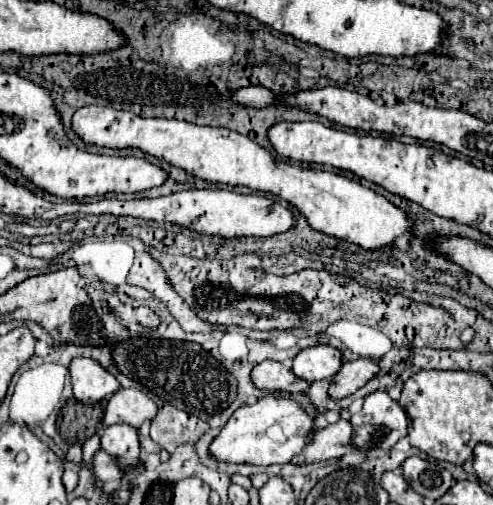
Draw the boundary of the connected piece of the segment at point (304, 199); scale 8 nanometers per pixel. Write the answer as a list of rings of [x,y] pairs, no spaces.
[[[88,105],[76,109],[72,117],[72,131],[86,143],[86,145],[96,145],[96,147],[112,147],[112,149],[140,149],[152,157],[164,159],[166,163],[184,169],[186,173],[200,177],[204,181],[212,183],[226,183],[226,185],[244,185],[252,191],[266,191],[272,195],[282,197],[290,205],[294,205],[308,221],[308,225],[324,235],[336,237],[350,241],[366,251],[376,251],[382,247],[392,247],[396,239],[412,239],[412,219],[408,213],[394,203],[390,203],[386,197],[378,195],[370,187],[364,187],[358,181],[350,181],[344,175],[336,175],[330,171],[316,171],[316,169],[302,169],[298,165],[292,165],[288,161],[282,161],[278,157],[272,157],[270,151],[264,147],[256,145],[250,141],[246,135],[240,135],[236,131],[228,129],[218,129],[218,127],[200,127],[188,121],[178,121],[178,119],[144,119],[134,115],[132,111],[118,111],[112,107],[102,107],[102,105]]]

